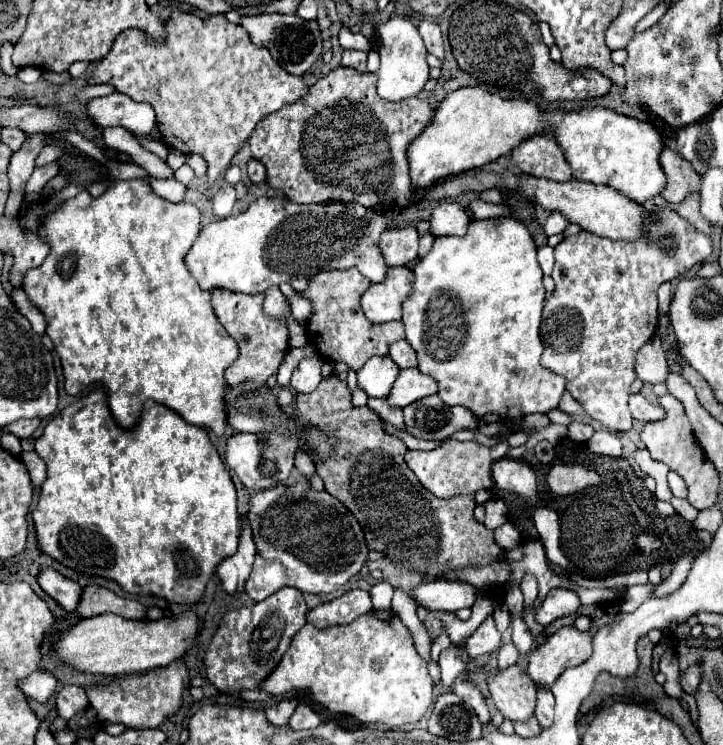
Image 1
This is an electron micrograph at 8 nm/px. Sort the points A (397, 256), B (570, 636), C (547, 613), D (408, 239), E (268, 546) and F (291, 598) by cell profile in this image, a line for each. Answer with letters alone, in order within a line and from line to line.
A D
B
C
E
F

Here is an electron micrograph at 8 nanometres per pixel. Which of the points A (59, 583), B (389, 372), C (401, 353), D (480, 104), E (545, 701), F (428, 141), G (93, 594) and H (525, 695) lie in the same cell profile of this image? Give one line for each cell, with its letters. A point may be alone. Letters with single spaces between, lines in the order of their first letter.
A
B
C
D F
E
G
H

